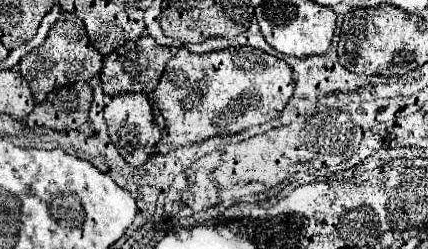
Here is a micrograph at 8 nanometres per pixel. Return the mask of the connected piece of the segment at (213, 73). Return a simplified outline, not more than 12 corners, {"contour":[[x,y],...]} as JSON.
{"contour":[[182,47],[148,97],[170,153],[272,121],[294,91],[260,49]]}

